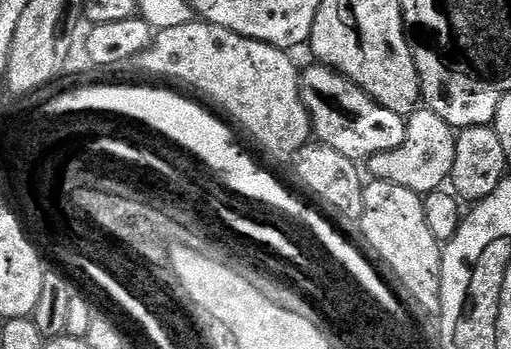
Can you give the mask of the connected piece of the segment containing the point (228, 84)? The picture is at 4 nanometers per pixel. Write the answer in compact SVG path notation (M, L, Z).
M195 18L183 26L160 29L154 35L152 46L137 57L135 64L149 76L166 76L169 80L182 80L183 83L190 84L198 92L198 97L206 96L210 105L218 104L222 108L220 111L234 125L241 124L242 130L250 132L263 147L291 158L304 144L310 143L313 122L309 119L309 111L305 109L301 97L299 68L293 65L289 56L292 55L284 48L243 38L231 30L223 30L223 26L206 24L204 20Z

